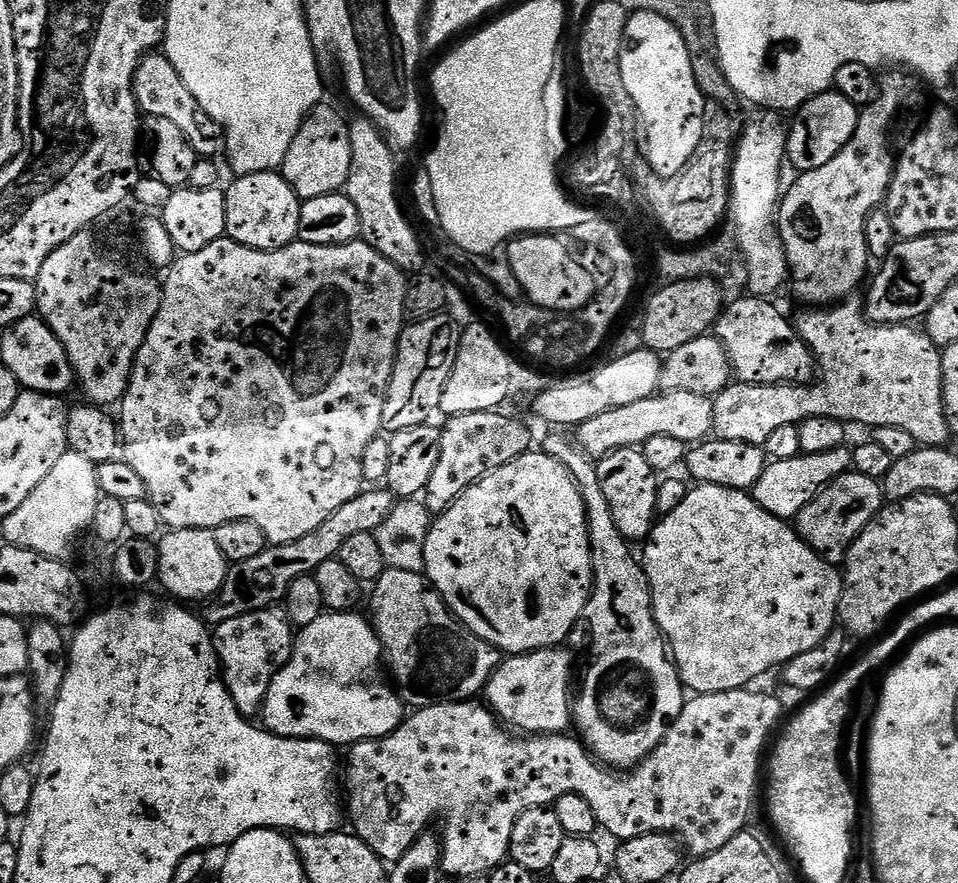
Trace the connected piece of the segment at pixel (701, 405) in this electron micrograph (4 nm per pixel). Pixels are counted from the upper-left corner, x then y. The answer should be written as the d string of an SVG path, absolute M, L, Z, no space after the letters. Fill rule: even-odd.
M661 391L650 398L642 398L642 402L606 410L606 414L590 418L590 422L577 424L574 440L587 456L593 458L605 456L619 448L640 448L650 438L658 438L658 434L670 434L670 438L678 438L683 444L692 446L713 435L712 401L713 397L702 394Z

